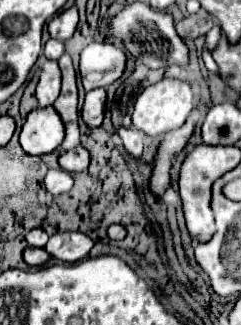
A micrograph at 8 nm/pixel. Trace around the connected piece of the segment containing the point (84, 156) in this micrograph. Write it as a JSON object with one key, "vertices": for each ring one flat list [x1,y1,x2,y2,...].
{"vertices":[[78,145,78,147,70,149,70,151,64,151,64,153,58,157,58,163,60,163,60,167,62,167,64,171,76,173,76,171,84,171,84,169,88,167,90,155,88,155,88,151,86,151,82,145]]}

